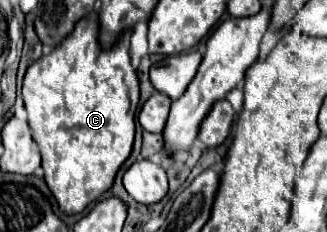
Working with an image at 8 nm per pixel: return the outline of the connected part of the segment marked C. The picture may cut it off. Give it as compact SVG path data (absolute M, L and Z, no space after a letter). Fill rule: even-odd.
M89 16L83 18L73 34L51 54L41 56L33 62L23 78L23 102L27 110L27 122L31 126L31 136L41 154L43 178L59 204L61 214L73 216L83 212L91 202L99 200L115 180L117 170L129 158L135 134L135 110L139 102L139 80L129 58L129 38L131 32L123 34L121 40L111 50L101 50L97 42L99 24Z

